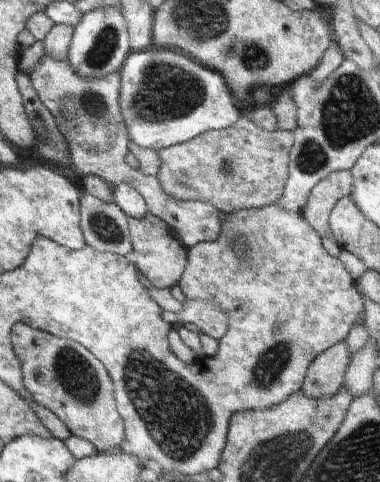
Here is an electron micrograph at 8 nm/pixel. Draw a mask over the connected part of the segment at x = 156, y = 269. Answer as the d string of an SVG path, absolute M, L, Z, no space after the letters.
M150 212L140 219L130 219L126 216L126 222L133 250L128 258L136 264L138 271L152 283L153 287L170 289L178 285L184 274L184 268L188 264L188 247L182 244L175 231L166 221Z

